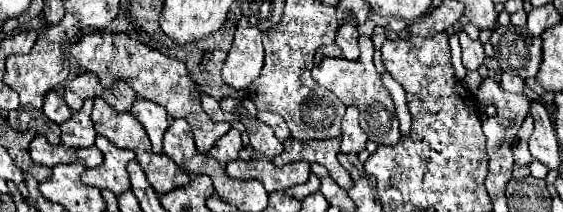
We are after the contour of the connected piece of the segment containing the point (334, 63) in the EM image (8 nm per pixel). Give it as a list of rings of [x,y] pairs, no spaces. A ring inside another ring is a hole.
[[[359,36],[359,58],[357,60],[345,60],[345,58],[323,58],[313,68],[313,80],[331,90],[345,106],[357,106],[361,112],[361,128],[369,134],[369,140],[373,140],[379,146],[395,146],[401,140],[399,132],[399,120],[393,108],[393,100],[389,92],[383,88],[379,72],[373,64],[373,42],[369,36]]]

